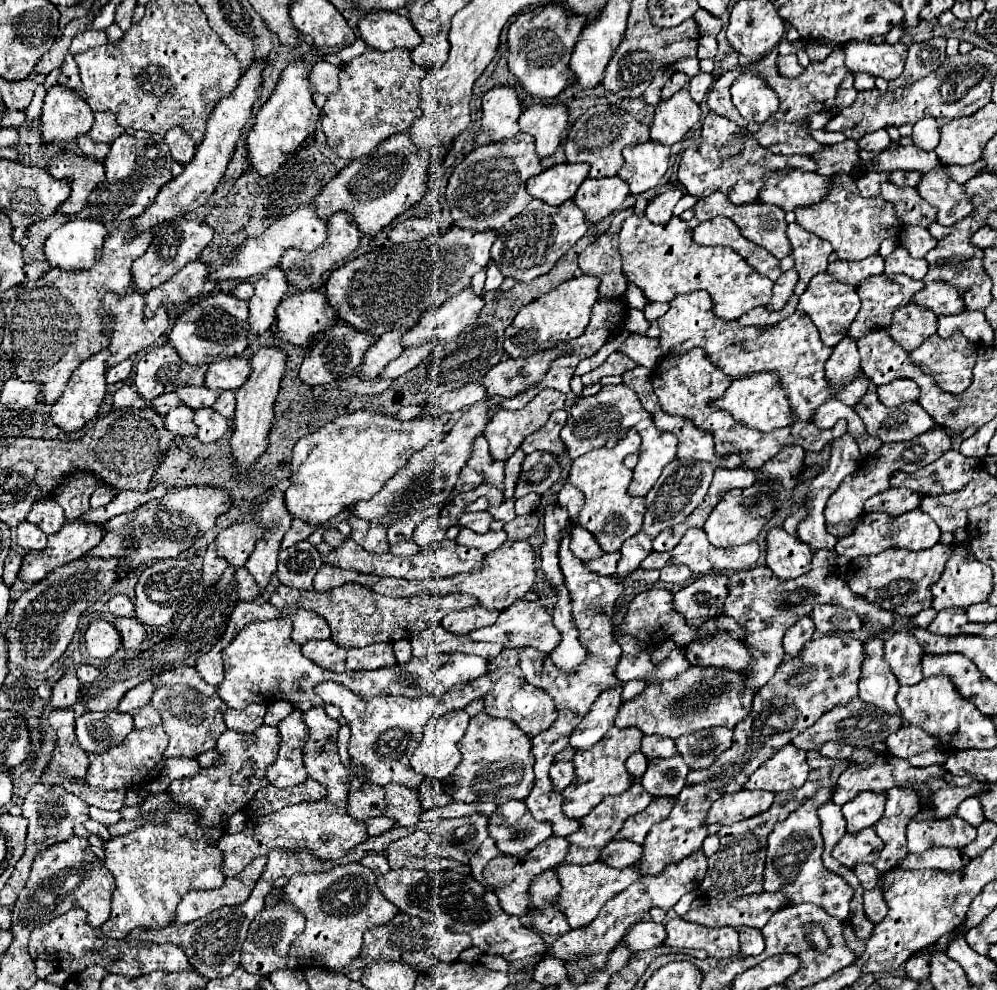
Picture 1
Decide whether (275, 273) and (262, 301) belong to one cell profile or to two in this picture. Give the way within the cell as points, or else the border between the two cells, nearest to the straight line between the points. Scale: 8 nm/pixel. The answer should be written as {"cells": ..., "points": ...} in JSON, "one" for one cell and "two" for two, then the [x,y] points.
{"cells":"one","points":[[269,288]]}

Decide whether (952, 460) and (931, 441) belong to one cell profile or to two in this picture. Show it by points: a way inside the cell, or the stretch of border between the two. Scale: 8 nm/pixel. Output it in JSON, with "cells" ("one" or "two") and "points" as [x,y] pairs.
{"cells":"two","points":[[891,488],[890,480],[896,472],[914,473],[923,467],[929,466],[933,461],[940,459],[941,455],[944,455],[947,451],[954,449]]}

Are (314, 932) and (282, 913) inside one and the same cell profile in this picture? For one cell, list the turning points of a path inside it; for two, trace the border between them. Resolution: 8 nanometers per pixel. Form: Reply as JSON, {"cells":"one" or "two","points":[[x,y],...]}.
{"cells":"two","points":[[283,888],[284,900],[289,900],[294,905],[294,908],[301,912],[306,919],[305,930],[291,943],[287,968]]}

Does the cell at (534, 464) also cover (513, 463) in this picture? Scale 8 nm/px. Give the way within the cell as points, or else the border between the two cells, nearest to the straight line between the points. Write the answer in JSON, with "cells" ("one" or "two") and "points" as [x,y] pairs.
{"cells":"two","points":[[515,487],[515,483],[517,482],[518,476],[520,475],[522,464],[524,458],[526,457],[526,454]]}

